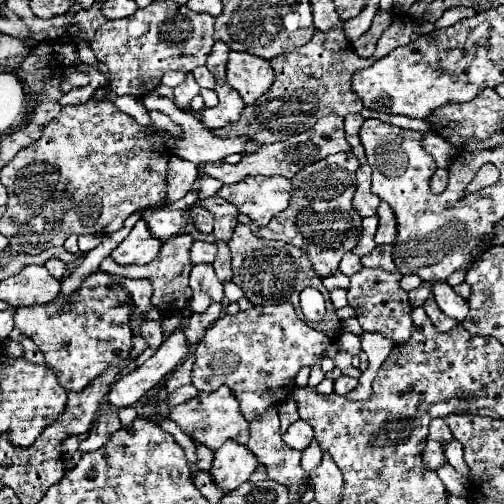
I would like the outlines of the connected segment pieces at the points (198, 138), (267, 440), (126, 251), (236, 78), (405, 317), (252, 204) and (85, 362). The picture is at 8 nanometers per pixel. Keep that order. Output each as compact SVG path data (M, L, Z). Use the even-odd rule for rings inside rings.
M155 90L149 92L149 94L143 98L143 104L145 104L147 110L159 110L159 112L167 114L175 124L181 126L181 136L173 136L173 134L169 134L169 132L165 132L165 130L163 130L163 132L157 132L157 134L159 134L159 138L163 138L163 142L167 144L167 148L169 148L173 154L177 154L179 158L185 158L185 160L189 160L189 162L193 162L193 164L219 162L219 160L223 160L225 156L235 154L235 152L243 154L243 150L245 150L245 142L249 140L249 138L245 138L245 136L239 136L239 138L219 138L219 136L211 134L207 128L201 126L201 122L199 122L193 114L181 112L169 98L159 96Z
M269 408L263 418L251 422L251 438L247 448L267 466L267 476L289 488L289 500L295 502L305 488L301 488L305 472L299 466L301 452L285 446L279 432L277 408Z
M137 220L131 234L113 250L111 258L119 264L149 264L161 250L163 240L149 232L145 220Z
M231 52L227 62L227 82L235 88L245 104L253 104L261 94L269 90L275 80L275 72L269 60L247 54Z
M363 268L351 276L351 286L347 290L347 300L355 308L355 318L359 320L361 328L367 332L377 332L395 344L407 342L413 334L413 320L411 320L411 304L407 292L399 286L401 274L385 272L385 270L371 270Z
M273 176L273 178L245 178L233 186L225 184L217 196L235 204L245 216L255 220L259 226L267 226L269 220L289 206L291 180Z
M99 270L85 280L81 292L71 294L67 300L57 300L49 306L19 308L15 312L15 328L39 346L65 390L81 392L107 368L121 366L129 358L129 350L133 348L131 298L115 276Z

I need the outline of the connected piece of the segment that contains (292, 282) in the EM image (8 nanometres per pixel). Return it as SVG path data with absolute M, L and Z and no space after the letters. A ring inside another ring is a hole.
M239 224L233 232L233 238L229 242L229 250L231 250L231 258L233 258L233 282L245 292L247 298L259 296L259 298L275 298L275 300L287 300L297 308L297 314L301 316L301 308L299 308L299 294L303 288L311 286L317 288L327 302L327 314L325 318L315 324L313 328L323 330L329 338L337 338L339 330L341 330L341 320L337 320L335 316L335 308L329 302L329 292L323 286L321 278L315 274L313 264L309 262L307 254L299 248L295 248L293 244L287 242L275 242L275 240L263 240L251 234L247 224Z

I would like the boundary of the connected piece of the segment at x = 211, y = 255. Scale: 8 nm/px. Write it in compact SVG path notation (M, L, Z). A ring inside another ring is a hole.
M193 242L191 246L191 262L193 264L211 264L217 256L217 246L207 242Z

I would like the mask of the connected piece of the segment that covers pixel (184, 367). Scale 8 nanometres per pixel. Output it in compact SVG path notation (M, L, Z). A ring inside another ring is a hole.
M189 354L185 358L185 362L181 366L177 366L177 370L173 370L173 374L165 382L167 392L173 392L173 390L177 390L185 384L191 384L191 366L193 366L193 362L195 362L195 358L193 358L193 354Z

